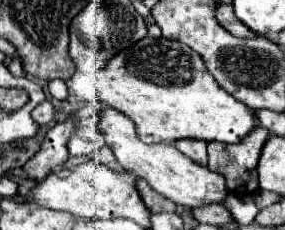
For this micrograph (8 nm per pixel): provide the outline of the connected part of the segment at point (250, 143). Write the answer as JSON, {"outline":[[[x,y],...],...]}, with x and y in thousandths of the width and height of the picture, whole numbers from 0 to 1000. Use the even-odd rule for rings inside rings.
{"outline":[[[902,543],[846,622],[726,622],[726,735],[782,761],[811,839],[902,839],[902,700],[937,596],[944,570]]]}

